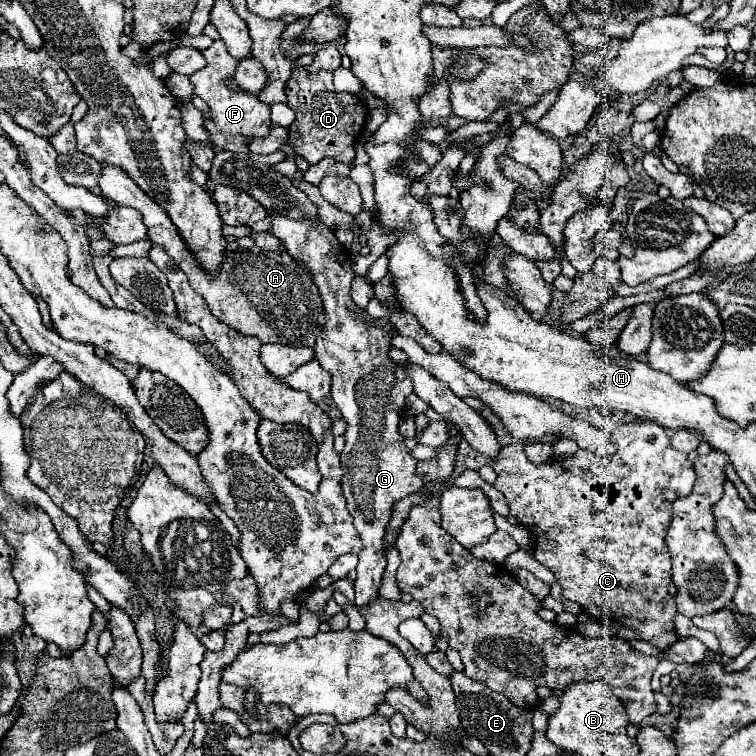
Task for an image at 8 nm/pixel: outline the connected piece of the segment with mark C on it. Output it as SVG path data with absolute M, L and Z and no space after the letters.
M645 420L645 422L633 422L633 424L619 426L615 430L615 442L617 442L617 454L613 454L611 458L597 458L595 454L589 456L589 452L579 450L567 460L553 460L553 462L547 462L547 464L539 464L539 466L535 466L527 460L527 456L523 452L523 448L525 448L523 444L505 446L499 452L499 456L491 462L493 470L497 472L497 480L495 480L493 486L505 494L507 504L509 504L509 514L513 518L517 518L535 536L533 556L535 556L537 562L541 562L545 568L549 568L555 574L555 578L561 586L563 598L567 598L571 602L577 602L589 616L593 616L597 620L617 620L617 622L621 622L623 626L631 628L637 634L639 640L645 640L651 646L665 652L671 646L671 632L675 632L675 624L673 624L673 620L675 620L675 600L667 592L667 584L671 582L671 554L669 554L669 548L665 544L665 536L667 536L667 530L669 530L671 518L673 518L671 506L679 496L689 494L689 490L693 488L693 482L695 482L695 472L693 472L693 464L687 460L687 454L671 448L665 428L661 428L653 422Z

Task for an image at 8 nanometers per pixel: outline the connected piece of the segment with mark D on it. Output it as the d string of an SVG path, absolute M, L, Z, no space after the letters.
M323 46L315 52L311 66L293 68L285 92L289 94L289 108L295 112L295 122L289 128L289 142L309 164L321 158L333 158L351 164L355 158L355 140L365 128L367 108L355 94L335 92L333 72L341 66L341 54L335 46Z

